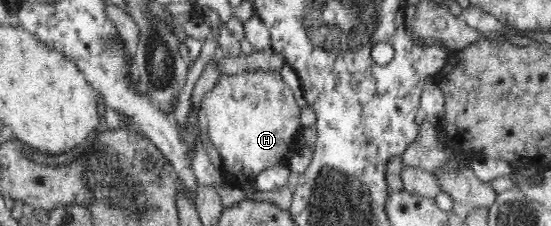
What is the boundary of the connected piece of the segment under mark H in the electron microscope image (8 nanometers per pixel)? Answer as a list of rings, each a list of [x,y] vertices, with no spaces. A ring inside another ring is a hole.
[[[247,70],[244,74],[217,76],[216,86],[209,91],[201,102],[201,108],[208,118],[208,140],[216,148],[222,160],[222,172],[226,176],[241,178],[226,180],[240,186],[254,180],[262,170],[280,165],[280,160],[288,160],[297,154],[298,138],[302,132],[300,107],[294,100],[294,93],[288,87],[278,70]]]

